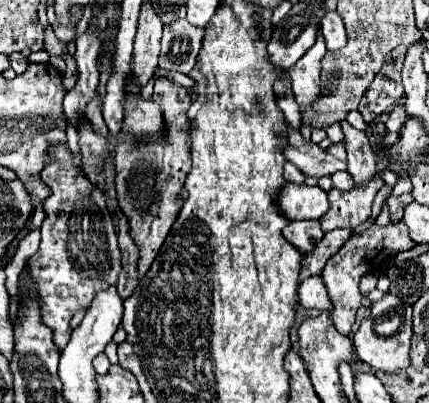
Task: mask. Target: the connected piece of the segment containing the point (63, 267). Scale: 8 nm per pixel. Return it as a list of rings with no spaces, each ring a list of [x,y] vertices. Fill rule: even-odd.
[[[65,143],[51,147],[49,151],[51,163],[43,169],[43,181],[51,187],[51,197],[43,201],[45,207],[45,221],[41,227],[41,245],[39,251],[29,259],[31,275],[35,279],[35,289],[39,289],[39,307],[41,307],[41,319],[47,327],[53,331],[53,341],[59,353],[69,341],[71,327],[69,321],[79,309],[87,309],[99,289],[105,289],[113,283],[117,283],[119,271],[121,271],[121,251],[115,237],[115,225],[105,205],[105,195],[91,185],[91,181],[83,175],[83,171],[77,171],[71,163],[73,155]]]

